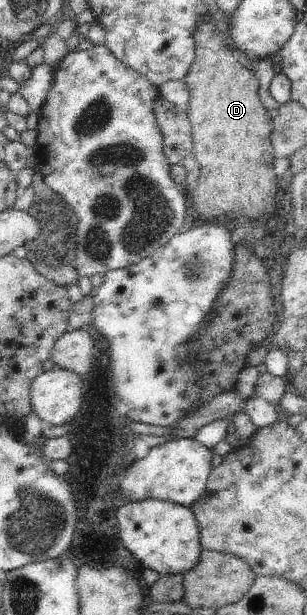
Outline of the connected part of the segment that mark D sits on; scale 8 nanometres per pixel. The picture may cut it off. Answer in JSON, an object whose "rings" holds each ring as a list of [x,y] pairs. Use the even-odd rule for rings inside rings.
{"rings":[[[207,19],[207,21],[204,21],[204,23],[199,27],[198,31],[194,35],[194,41],[196,46],[196,56],[193,63],[189,66],[187,75],[183,80],[190,91],[190,101],[187,108],[187,114],[192,127],[192,152],[196,157],[197,163],[200,165],[200,176],[198,177],[195,187],[193,187],[192,191],[188,194],[191,198],[191,204],[197,212],[198,220],[196,221],[198,223],[219,224],[225,226],[231,233],[233,233],[233,231],[235,231],[238,227],[241,227],[244,222],[258,220],[263,222],[263,220],[260,219],[260,216],[267,215],[269,217],[271,213],[275,213],[275,195],[277,195],[280,181],[277,179],[275,171],[273,170],[273,159],[275,157],[274,147],[270,140],[272,132],[272,118],[274,114],[270,113],[260,100],[258,94],[260,86],[258,75],[255,75],[255,72],[249,71],[249,69],[246,69],[242,63],[239,63],[236,53],[228,48],[227,43],[221,41],[220,38],[217,37],[217,31],[213,25],[212,19]]]}

